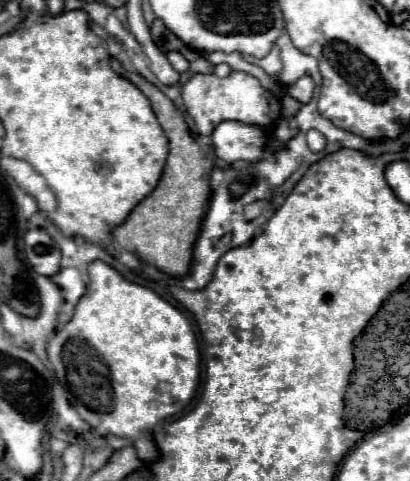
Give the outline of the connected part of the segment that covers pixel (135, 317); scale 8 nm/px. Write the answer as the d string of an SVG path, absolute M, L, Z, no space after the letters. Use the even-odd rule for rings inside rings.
M91 261L89 263L89 285L87 285L87 291L85 295L79 299L77 307L75 307L75 315L73 319L59 331L53 333L53 337L47 339L47 359L53 367L65 367L65 373L67 373L67 389L69 389L69 395L73 397L73 403L75 407L81 411L83 419L101 435L117 435L117 437L125 437L125 439L131 439L139 457L143 461L151 461L151 457L155 457L155 443L151 439L151 433L153 433L153 427L159 423L159 421L165 421L167 417L175 415L175 413L181 413L195 389L197 389L197 381L199 381L199 349L197 349L197 341L195 341L195 331L189 323L189 319L177 309L173 307L171 303L163 301L163 297L159 297L153 289L149 287L143 287L139 283L133 283L133 281L127 281L117 269L113 269L111 265L103 263L103 261Z

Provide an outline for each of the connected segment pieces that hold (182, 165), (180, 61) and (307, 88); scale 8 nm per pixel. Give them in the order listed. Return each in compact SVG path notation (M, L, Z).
M113 59L111 63L119 75L133 81L143 91L143 95L151 101L151 107L169 139L169 155L157 187L143 201L137 203L137 207L127 215L127 219L121 225L117 225L111 231L111 235L125 251L131 251L143 263L159 267L163 269L163 273L173 277L187 275L193 263L193 245L199 235L201 213L203 213L201 205L205 205L205 201L209 199L209 187L203 175L213 169L213 161L215 161L213 149L211 145L203 145L191 137L183 115L177 111L173 101L165 97L153 83L121 67L117 59Z
M169 51L169 53L167 53L167 59L169 59L171 67L173 67L175 71L179 71L179 73L187 71L187 67L189 67L187 59L185 59L181 53L177 53L177 51Z
M301 77L297 83L289 85L289 95L295 97L297 101L301 101L301 103L309 103L311 97L313 97L313 89L315 89L313 79L311 77Z

